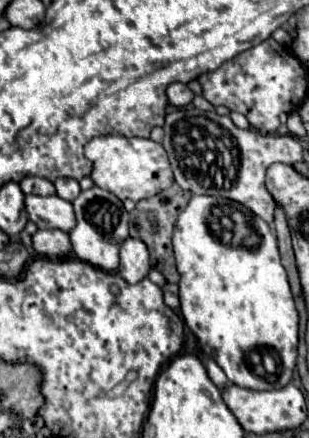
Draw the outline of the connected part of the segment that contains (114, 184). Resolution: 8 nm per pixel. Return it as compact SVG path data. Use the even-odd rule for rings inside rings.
M99 136L93 138L87 146L85 146L85 156L93 162L93 172L91 178L93 182L103 188L109 190L111 194L115 194L119 200L133 200L139 202L143 198L151 198L155 194L159 194L161 190L169 188L173 184L173 170L169 164L169 158L165 154L165 148L149 138L125 138L125 136Z

